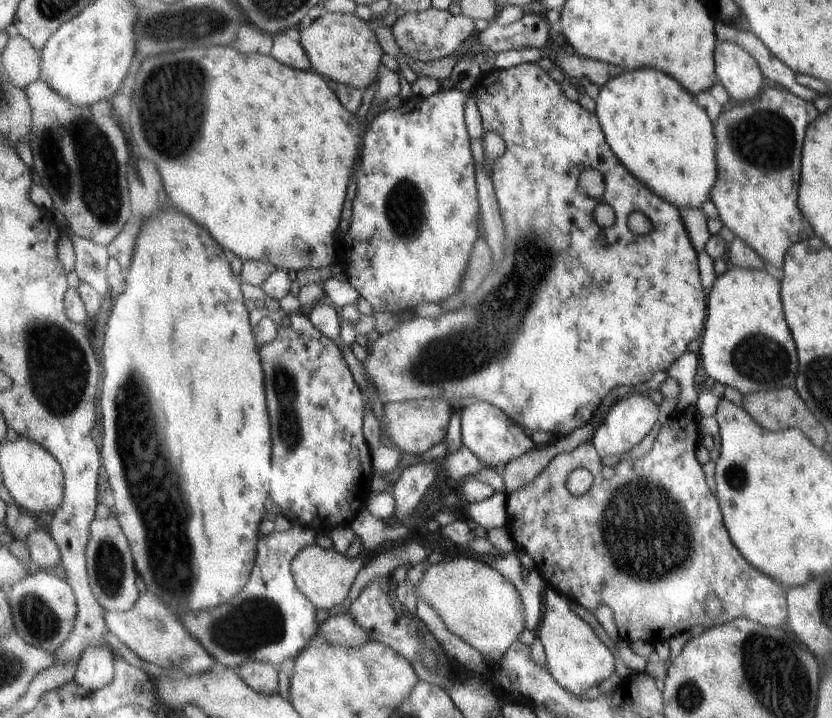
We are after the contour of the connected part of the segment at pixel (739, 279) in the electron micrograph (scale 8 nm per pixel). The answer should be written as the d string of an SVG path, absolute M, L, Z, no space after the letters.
M735 267L717 276L714 286L707 293L707 318L697 355L715 382L732 386L743 395L794 388L794 378L798 370L797 350L783 311L781 281L769 271Z

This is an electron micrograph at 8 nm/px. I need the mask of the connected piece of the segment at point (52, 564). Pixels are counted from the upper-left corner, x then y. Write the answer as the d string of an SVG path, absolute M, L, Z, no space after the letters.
M48 528L36 530L27 539L31 558L40 569L56 568L64 562L58 542L51 536Z

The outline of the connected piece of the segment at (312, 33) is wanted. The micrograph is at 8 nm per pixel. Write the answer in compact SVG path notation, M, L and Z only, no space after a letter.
M324 13L320 18L307 22L300 28L301 43L311 57L315 71L339 85L347 84L365 91L379 82L384 64L383 44L372 26L357 13Z

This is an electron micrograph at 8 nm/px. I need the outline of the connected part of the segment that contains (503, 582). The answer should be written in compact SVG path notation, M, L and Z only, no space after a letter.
M456 557L428 567L415 589L443 618L449 630L473 646L490 663L499 663L529 628L523 596L500 569L472 557Z

